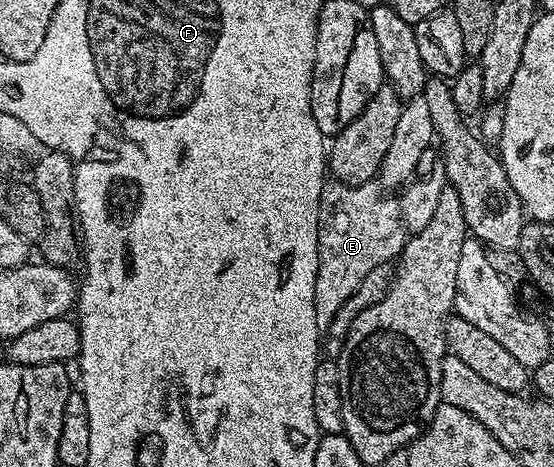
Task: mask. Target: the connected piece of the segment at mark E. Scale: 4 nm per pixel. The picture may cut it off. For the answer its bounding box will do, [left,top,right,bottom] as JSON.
[315,179,407,329]

